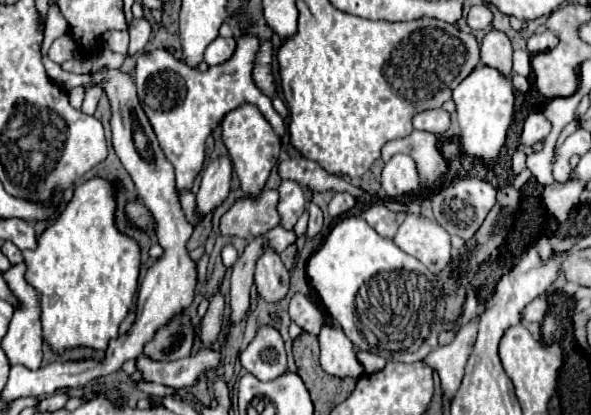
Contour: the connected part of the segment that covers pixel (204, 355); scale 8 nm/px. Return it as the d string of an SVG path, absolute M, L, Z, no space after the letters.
M203 347L195 355L177 359L173 363L149 363L149 359L137 357L137 367L143 373L145 381L161 383L173 389L189 389L199 383L199 377L215 369L221 361L221 351L213 347Z

